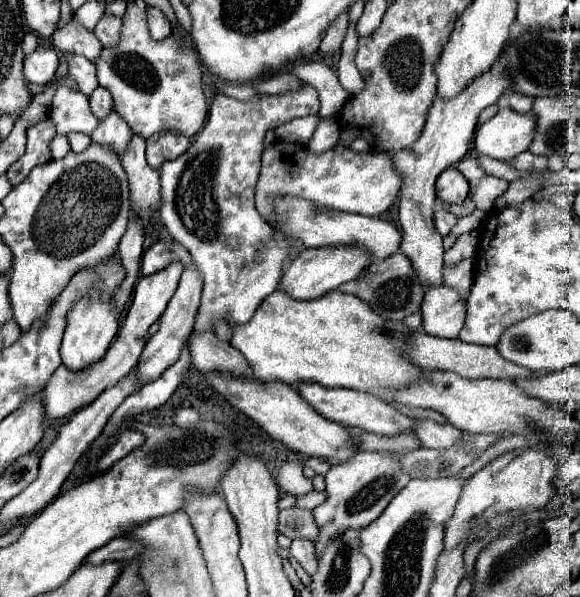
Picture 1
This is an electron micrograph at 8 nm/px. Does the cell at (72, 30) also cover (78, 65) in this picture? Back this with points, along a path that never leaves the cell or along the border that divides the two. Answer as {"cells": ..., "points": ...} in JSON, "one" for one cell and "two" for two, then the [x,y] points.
{"cells":"two","points":[[65,55],[68,53],[80,54],[85,56],[85,58],[91,60],[91,62],[95,63]]}

